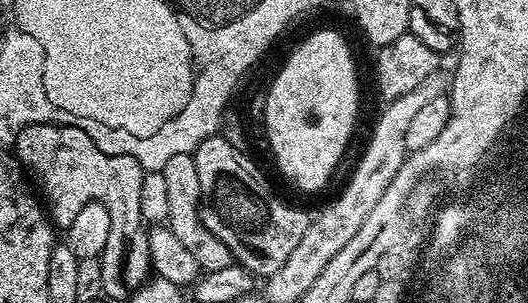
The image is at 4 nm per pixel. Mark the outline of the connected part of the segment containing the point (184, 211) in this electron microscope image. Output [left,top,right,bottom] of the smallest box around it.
[161,153,232,272]

